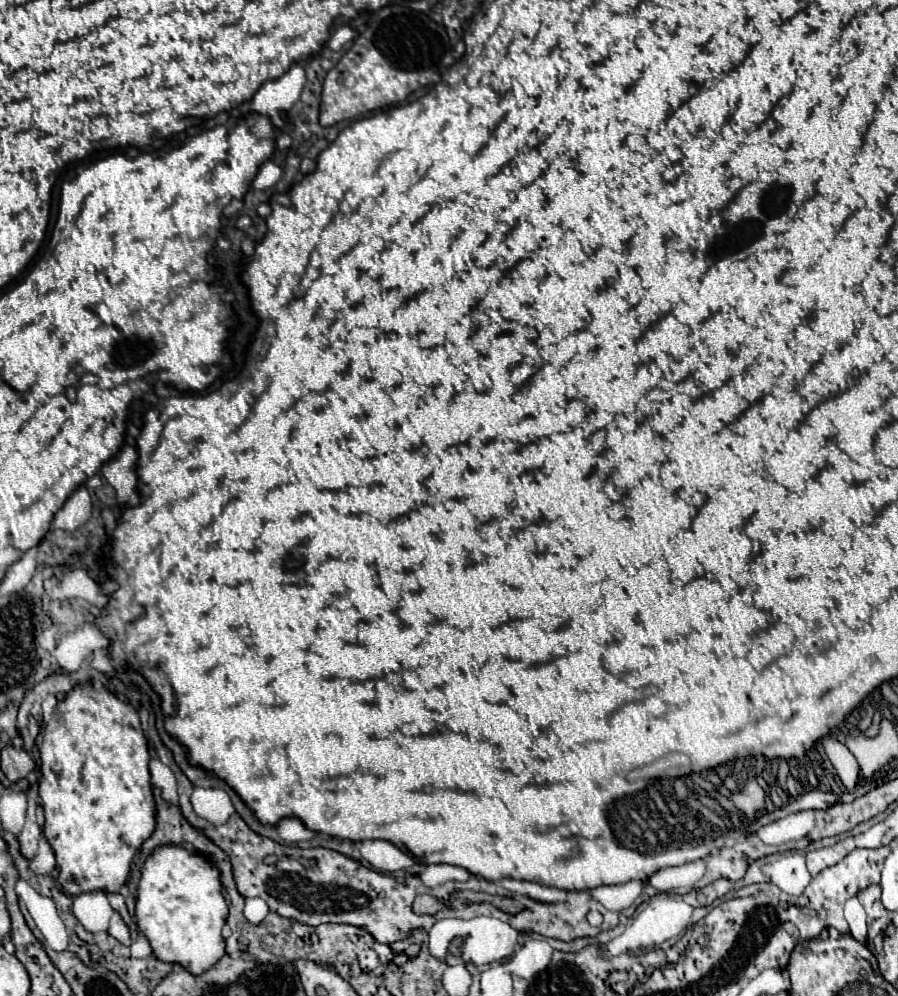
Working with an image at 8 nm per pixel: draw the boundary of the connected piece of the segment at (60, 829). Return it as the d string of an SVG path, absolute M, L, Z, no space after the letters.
M76 686L72 692L68 692L60 702L58 708L54 710L50 722L44 724L44 742L40 746L40 760L42 760L42 780L40 780L40 798L42 798L42 808L44 808L44 838L50 844L50 848L54 850L56 856L56 868L58 868L58 884L64 892L68 892L70 896L78 896L84 892L94 892L94 890L104 890L104 892L120 892L120 888L126 884L128 874L130 874L130 866L134 860L136 850L140 848L140 844L150 838L150 834L154 832L154 796L152 796L152 786L150 786L150 772L148 772L148 762L150 762L150 754L148 754L148 746L146 746L146 738L142 734L142 726L140 726L140 718L138 712L120 702L112 692L108 690L94 690L92 686Z

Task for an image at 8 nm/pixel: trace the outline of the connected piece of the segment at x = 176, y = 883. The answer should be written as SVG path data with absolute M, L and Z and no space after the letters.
M184 846L156 848L142 866L136 898L136 926L162 962L180 964L190 974L210 970L224 956L222 926L228 916L218 870L204 856Z

